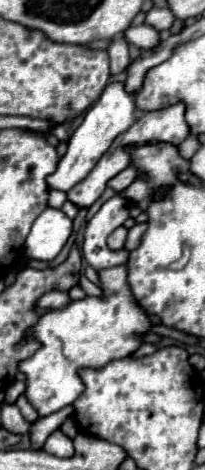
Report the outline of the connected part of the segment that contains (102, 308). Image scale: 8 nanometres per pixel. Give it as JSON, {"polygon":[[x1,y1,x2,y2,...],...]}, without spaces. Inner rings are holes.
{"polygon":[[118,265,112,269,102,269,98,271,102,279,102,289,104,289,104,299,98,297,86,297,82,301,72,301,64,309,54,309,48,311,46,315,40,317,38,325,34,327,34,337,40,339,42,347,26,361,20,363,20,371,26,373,26,399,30,405,38,411,40,417,52,415,54,411,60,411,62,407,74,403,82,393,84,393,84,381,80,377,82,369,102,369,114,359,124,359,130,353,138,349,142,343,142,335,150,329,150,321,146,313,136,305,132,291,126,285,126,265]]}

